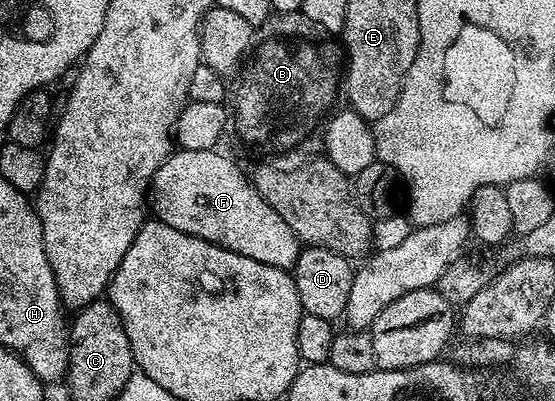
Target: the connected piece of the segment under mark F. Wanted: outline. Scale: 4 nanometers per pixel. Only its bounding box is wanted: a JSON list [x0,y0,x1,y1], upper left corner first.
[150,148,302,270]

